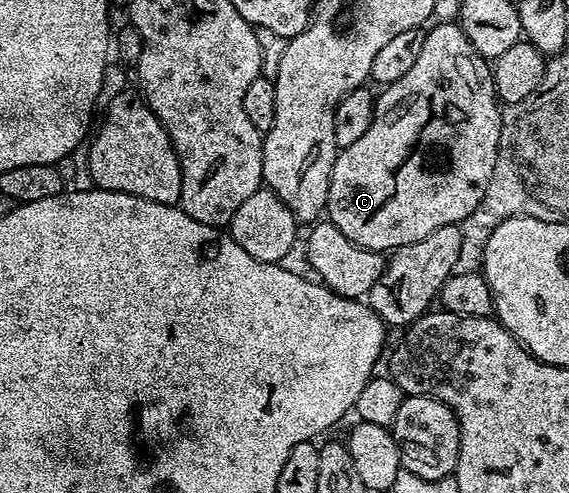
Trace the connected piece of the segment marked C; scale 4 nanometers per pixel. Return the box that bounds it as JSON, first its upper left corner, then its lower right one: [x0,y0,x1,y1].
[326,23,503,254]

